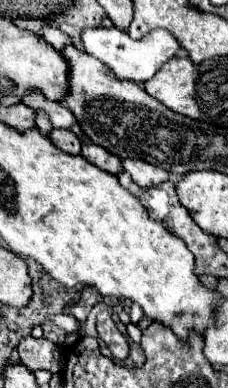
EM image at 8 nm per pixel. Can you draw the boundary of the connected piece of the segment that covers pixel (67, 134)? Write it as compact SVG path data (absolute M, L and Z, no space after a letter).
M54 129L54 131L48 133L48 139L50 139L60 151L64 151L64 153L68 153L68 155L78 155L78 153L80 153L82 143L80 143L80 139L78 139L72 131L68 131L68 129Z

